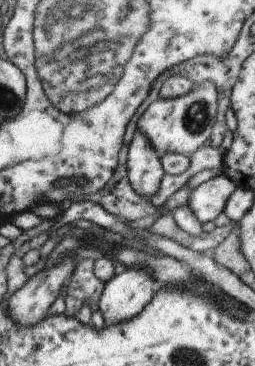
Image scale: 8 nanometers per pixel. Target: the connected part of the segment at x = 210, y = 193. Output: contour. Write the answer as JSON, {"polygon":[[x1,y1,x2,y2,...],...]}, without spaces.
{"polygon":[[221,173,191,189,186,206,200,224,213,221,223,211,225,202,234,189,233,182]]}

